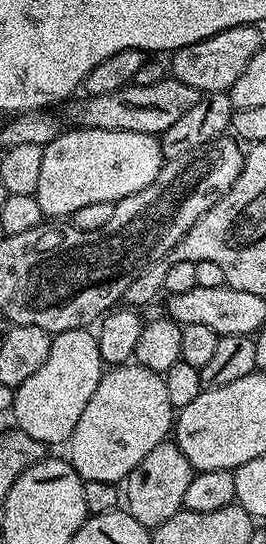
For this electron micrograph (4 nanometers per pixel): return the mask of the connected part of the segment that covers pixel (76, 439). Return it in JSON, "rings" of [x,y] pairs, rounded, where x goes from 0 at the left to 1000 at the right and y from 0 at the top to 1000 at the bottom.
{"rings":[[[481,664],[391,680],[320,759],[289,772],[289,789],[252,807],[244,836],[312,882],[447,892],[647,792],[650,750],[609,689]]]}

